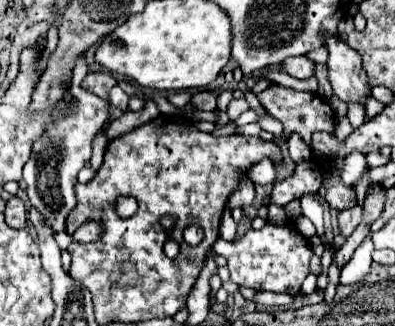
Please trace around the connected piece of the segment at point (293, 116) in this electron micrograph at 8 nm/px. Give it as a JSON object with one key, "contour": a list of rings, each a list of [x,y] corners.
{"contour":[[[273,85],[271,89],[265,89],[263,93],[259,93],[259,101],[267,113],[271,113],[275,119],[279,119],[283,123],[283,137],[291,137],[293,133],[297,133],[311,147],[311,133],[313,131],[335,133],[335,119],[337,117],[333,115],[327,99],[323,99],[317,93],[305,93],[305,91],[295,91],[289,87]]]}

